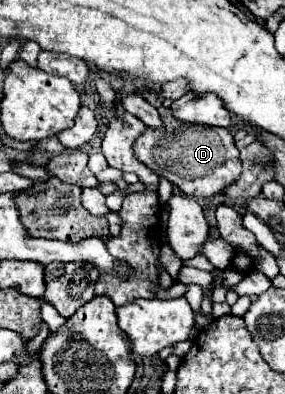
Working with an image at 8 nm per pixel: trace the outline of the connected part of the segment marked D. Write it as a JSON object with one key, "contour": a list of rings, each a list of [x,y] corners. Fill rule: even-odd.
{"contour":[[[160,108],[164,128],[148,128],[134,144],[136,158],[150,166],[158,176],[168,178],[180,188],[180,192],[192,198],[208,198],[220,194],[228,184],[234,184],[240,178],[242,164],[234,138],[226,128],[200,126],[200,124],[180,124],[172,118],[168,108]]]}

